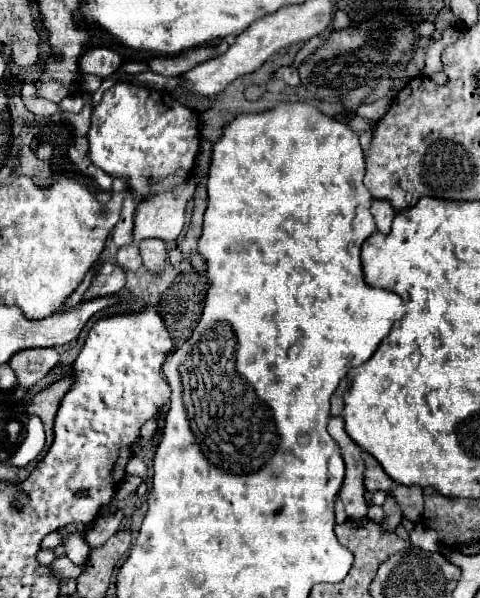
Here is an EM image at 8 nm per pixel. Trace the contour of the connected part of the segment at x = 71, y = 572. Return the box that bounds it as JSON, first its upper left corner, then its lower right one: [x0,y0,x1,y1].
[52,556,86,578]

